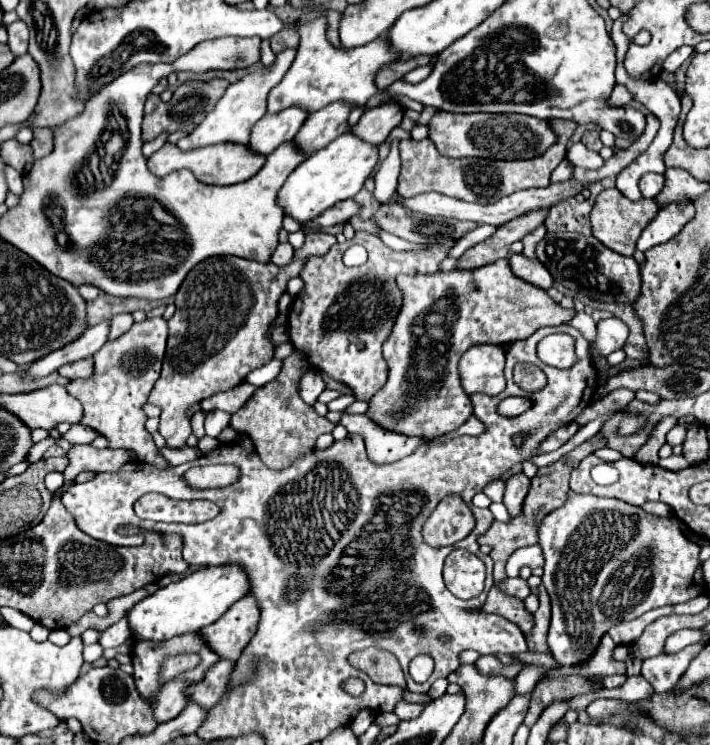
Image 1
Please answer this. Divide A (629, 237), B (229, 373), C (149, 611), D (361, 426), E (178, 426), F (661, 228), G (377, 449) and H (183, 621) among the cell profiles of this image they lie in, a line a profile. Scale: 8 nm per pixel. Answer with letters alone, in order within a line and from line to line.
A
B E
C H
D G
F

